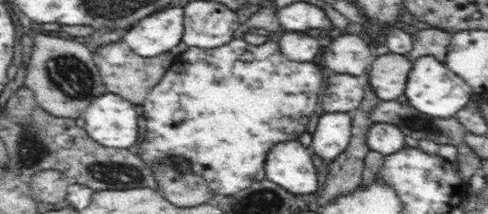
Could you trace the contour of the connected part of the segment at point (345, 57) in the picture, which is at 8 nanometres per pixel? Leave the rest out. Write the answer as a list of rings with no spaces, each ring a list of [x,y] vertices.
[[[347,33],[328,37],[323,50],[326,66],[336,73],[362,78],[373,60],[371,47],[364,35]]]

